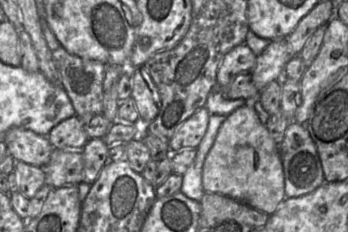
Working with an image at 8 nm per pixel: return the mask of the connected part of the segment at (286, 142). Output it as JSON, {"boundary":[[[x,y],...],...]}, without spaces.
{"boundary":[[[294,120],[288,124],[280,144],[287,198],[315,191],[324,183],[324,174],[316,145],[307,129]]]}

